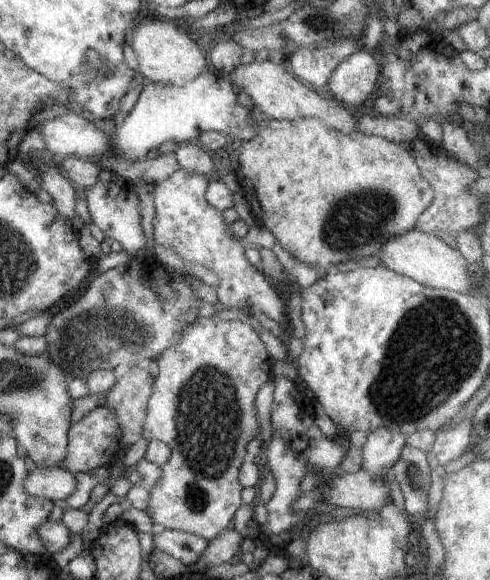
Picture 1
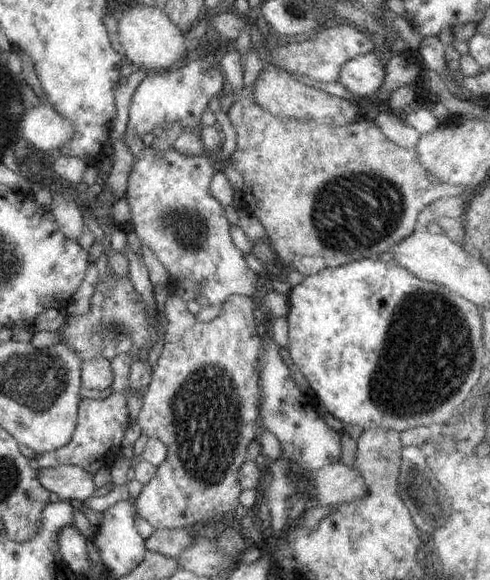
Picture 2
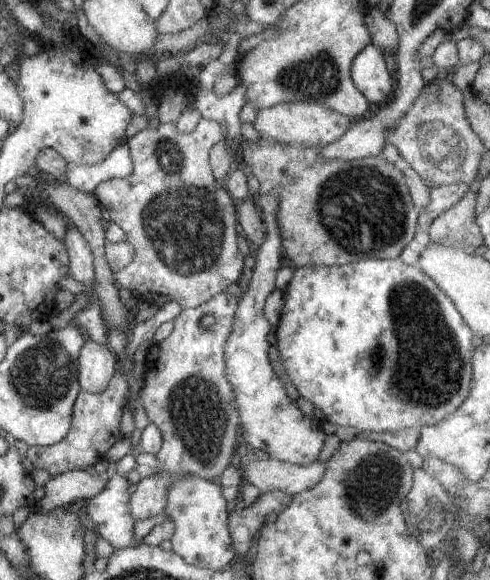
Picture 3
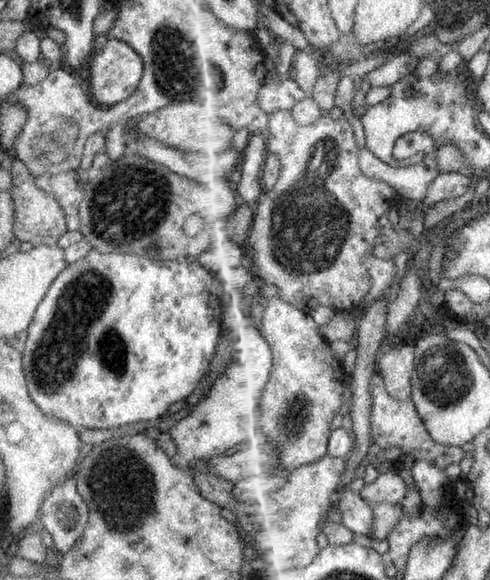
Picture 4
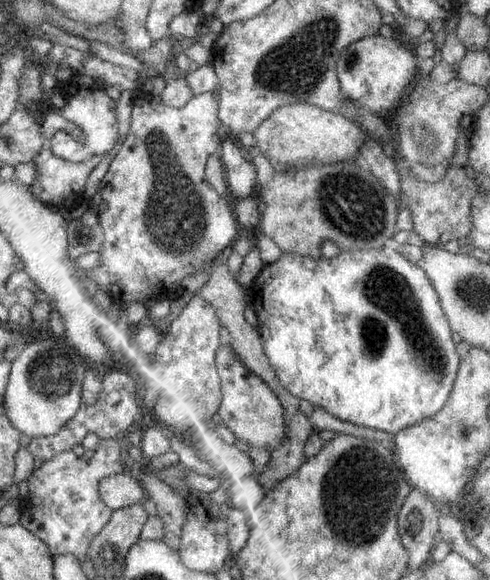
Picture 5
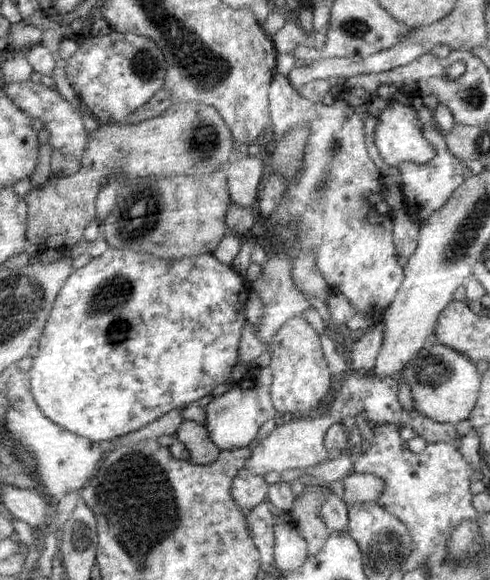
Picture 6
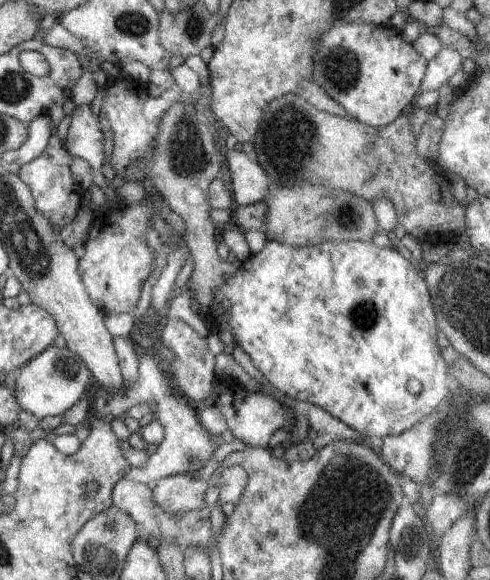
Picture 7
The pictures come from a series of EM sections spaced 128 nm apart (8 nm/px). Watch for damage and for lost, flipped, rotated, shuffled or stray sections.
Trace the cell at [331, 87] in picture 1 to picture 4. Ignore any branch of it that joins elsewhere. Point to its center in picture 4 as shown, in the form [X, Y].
[113, 72]

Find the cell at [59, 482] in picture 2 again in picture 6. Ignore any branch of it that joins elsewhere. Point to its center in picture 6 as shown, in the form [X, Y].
[360, 488]

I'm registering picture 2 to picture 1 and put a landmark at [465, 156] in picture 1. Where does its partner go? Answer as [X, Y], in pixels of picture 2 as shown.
[465, 156]

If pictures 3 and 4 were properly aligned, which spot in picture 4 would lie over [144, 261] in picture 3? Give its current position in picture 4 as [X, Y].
[346, 265]

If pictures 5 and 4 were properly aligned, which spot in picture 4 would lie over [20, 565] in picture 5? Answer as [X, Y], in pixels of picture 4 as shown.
[473, 566]

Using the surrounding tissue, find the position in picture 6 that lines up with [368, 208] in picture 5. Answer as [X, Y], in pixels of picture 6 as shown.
[121, 213]

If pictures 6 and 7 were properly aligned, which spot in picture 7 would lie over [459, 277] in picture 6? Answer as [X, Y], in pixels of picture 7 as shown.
[28, 277]

